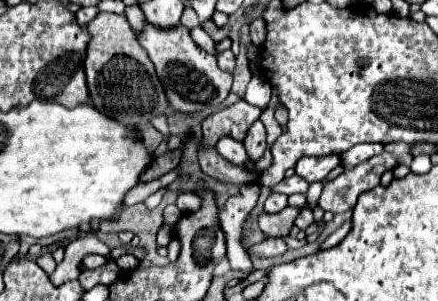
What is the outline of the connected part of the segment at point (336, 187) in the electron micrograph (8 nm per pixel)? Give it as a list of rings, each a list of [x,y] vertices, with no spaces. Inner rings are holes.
[[[389,153],[375,155],[355,167],[345,169],[337,179],[325,183],[318,201],[318,205],[331,213],[345,213],[351,211],[357,203],[357,197],[379,185],[383,171],[393,169],[397,159]]]

